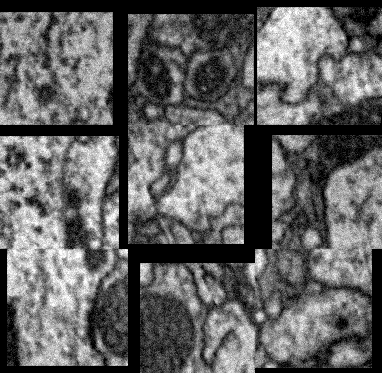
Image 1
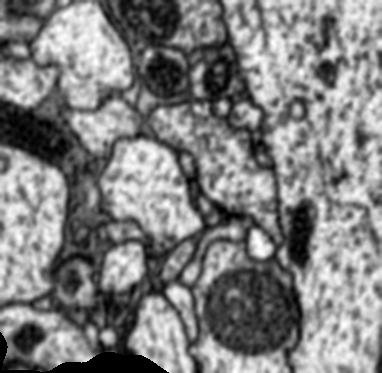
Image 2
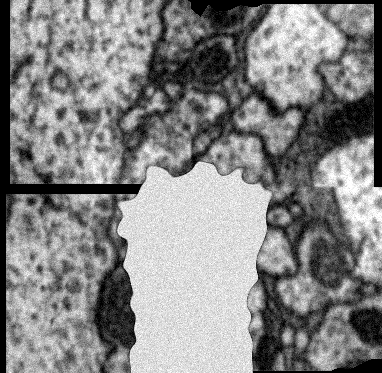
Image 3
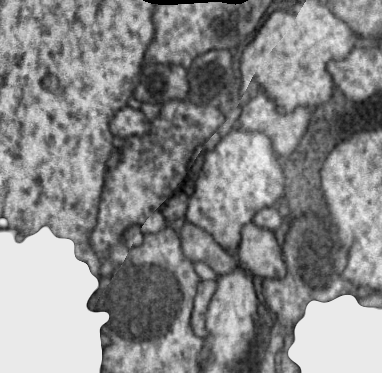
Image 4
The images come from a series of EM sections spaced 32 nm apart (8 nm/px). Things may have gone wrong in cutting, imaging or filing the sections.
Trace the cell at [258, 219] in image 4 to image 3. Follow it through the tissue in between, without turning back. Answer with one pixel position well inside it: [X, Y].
[279, 215]

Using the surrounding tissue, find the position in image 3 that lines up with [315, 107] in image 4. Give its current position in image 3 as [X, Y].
[306, 110]

